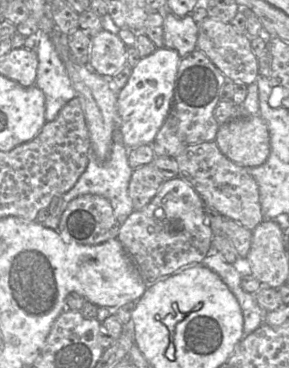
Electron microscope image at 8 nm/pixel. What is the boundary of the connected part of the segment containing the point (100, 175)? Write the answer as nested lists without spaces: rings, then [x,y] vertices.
[[[115,128],[113,132],[112,150],[108,159],[105,161],[98,160],[91,150],[90,160],[85,171],[81,174],[75,185],[61,196],[58,206],[42,223],[42,225],[53,230],[58,230],[61,216],[66,210],[68,204],[79,196],[93,194],[103,196],[110,201],[114,216],[121,226],[128,216],[134,211],[132,200],[128,194],[128,187],[133,169],[130,167],[128,162],[127,150],[128,148],[123,143],[120,128]]]

